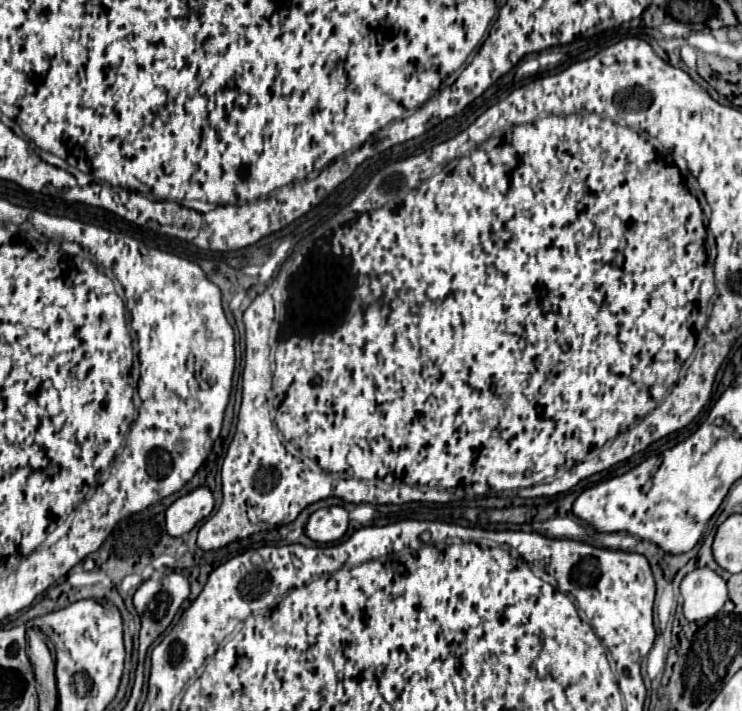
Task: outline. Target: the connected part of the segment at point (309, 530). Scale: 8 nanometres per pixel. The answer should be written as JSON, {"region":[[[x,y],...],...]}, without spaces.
{"region":[[[330,506],[330,508],[320,508],[314,514],[310,514],[304,534],[320,544],[336,542],[344,536],[348,530],[348,512],[342,506]]]}

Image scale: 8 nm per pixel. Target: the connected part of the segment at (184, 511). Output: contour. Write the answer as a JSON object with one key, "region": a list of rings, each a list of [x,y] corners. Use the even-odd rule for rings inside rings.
{"region":[[[200,486],[192,490],[190,494],[178,498],[166,510],[166,532],[174,538],[190,532],[200,520],[210,516],[212,508],[214,508],[214,498],[208,488]]]}

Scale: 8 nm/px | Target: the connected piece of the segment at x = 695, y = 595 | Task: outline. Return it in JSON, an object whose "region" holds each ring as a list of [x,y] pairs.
{"region":[[[696,568],[680,584],[682,612],[688,622],[712,618],[726,602],[726,582],[710,568]]]}

